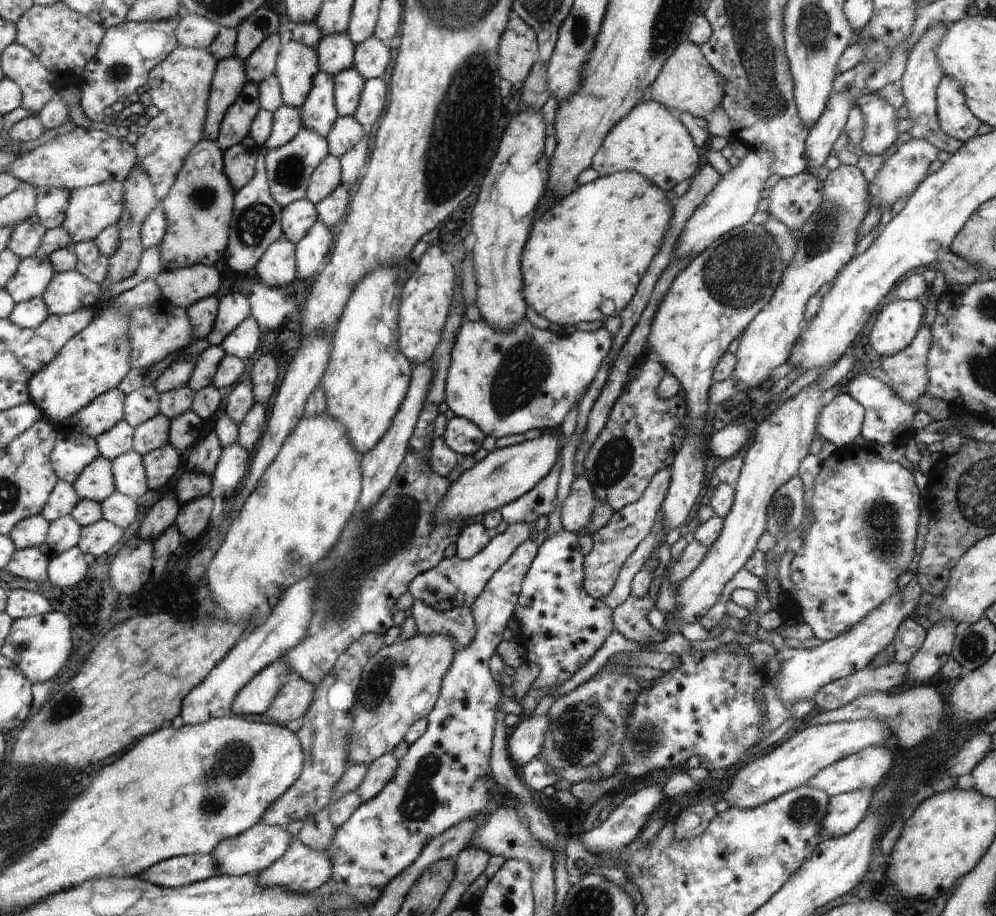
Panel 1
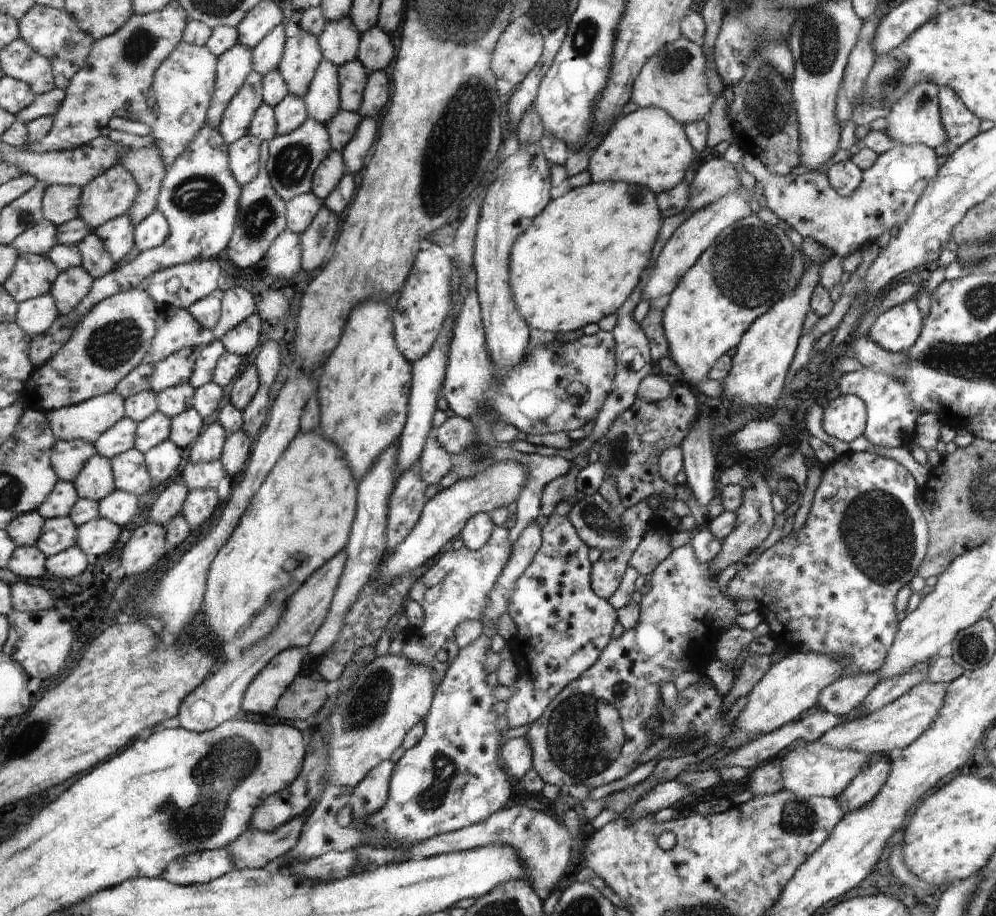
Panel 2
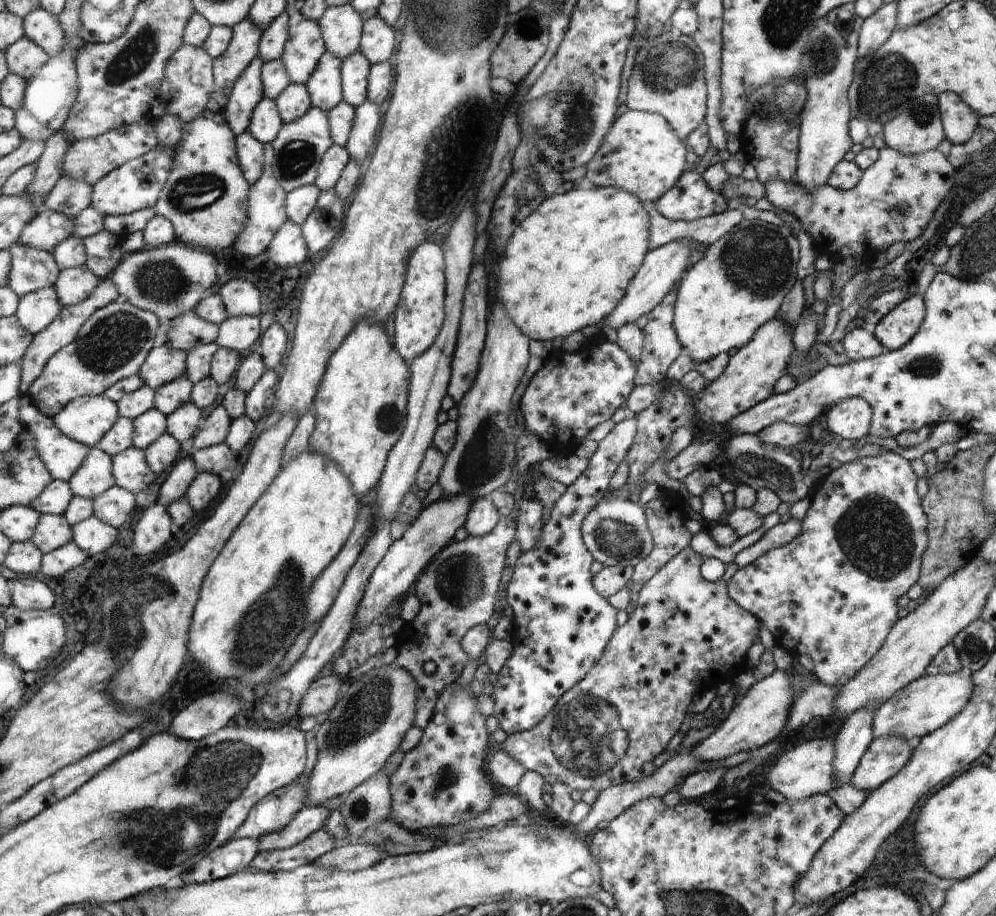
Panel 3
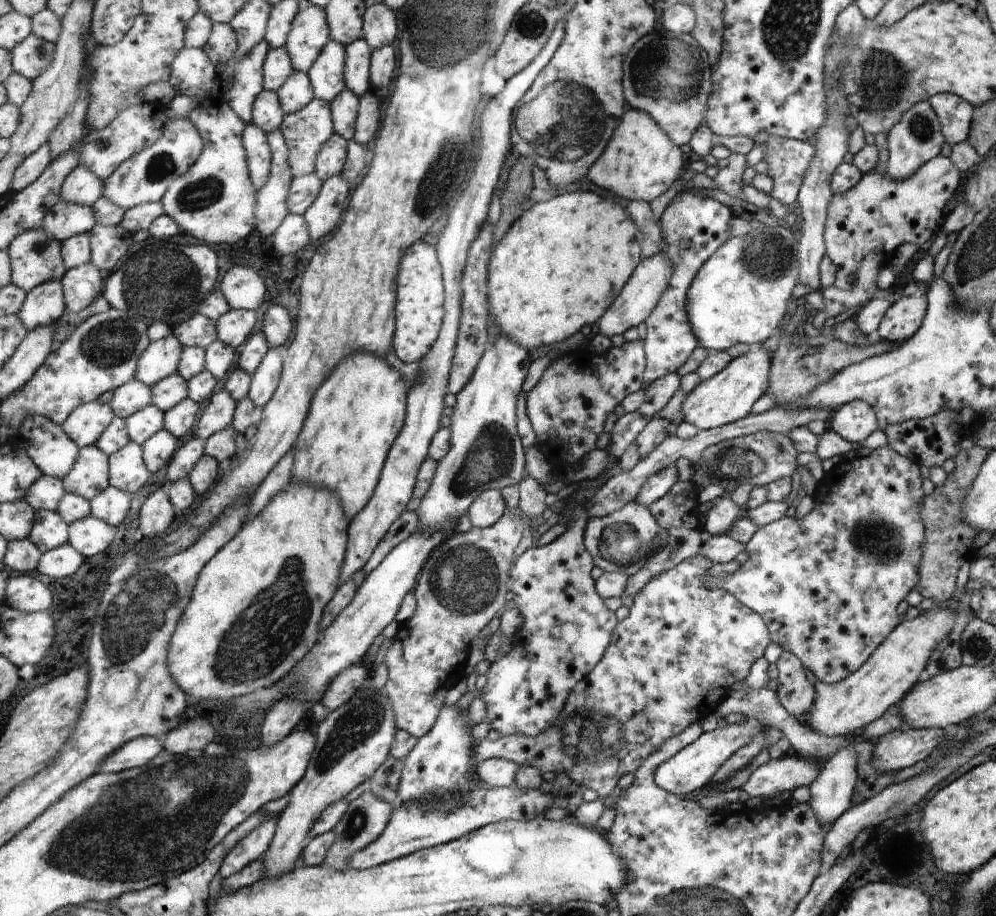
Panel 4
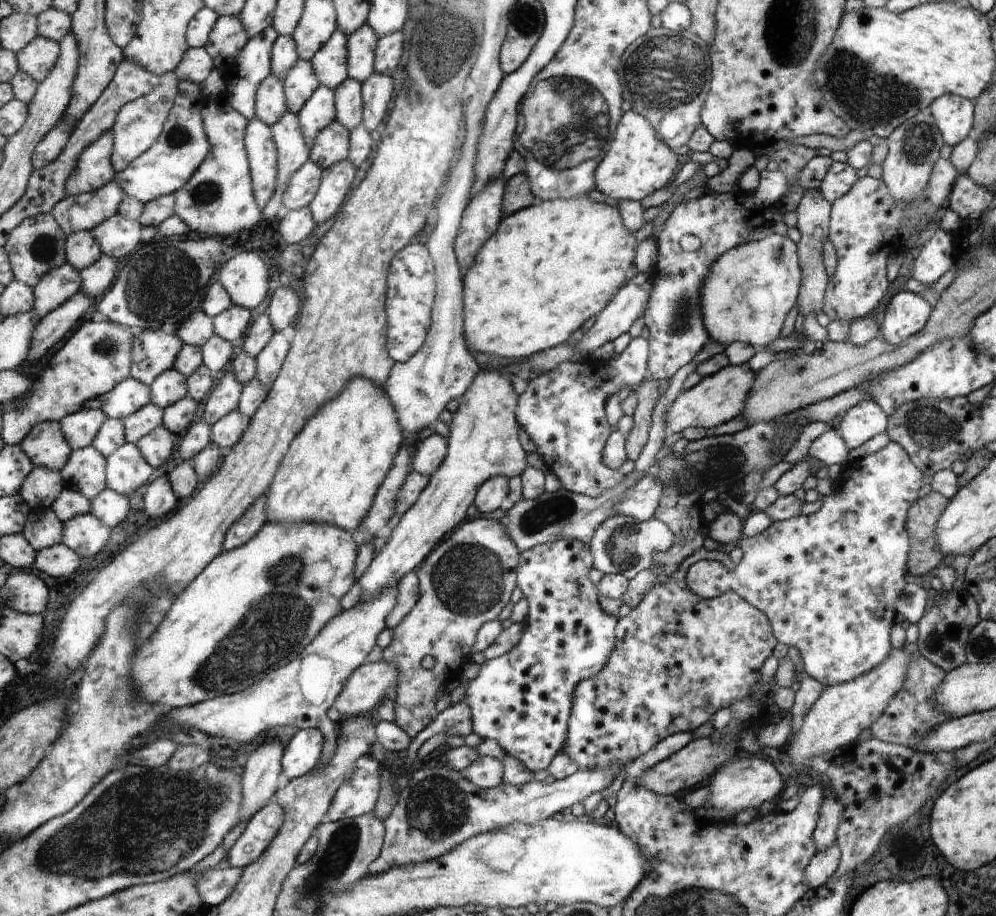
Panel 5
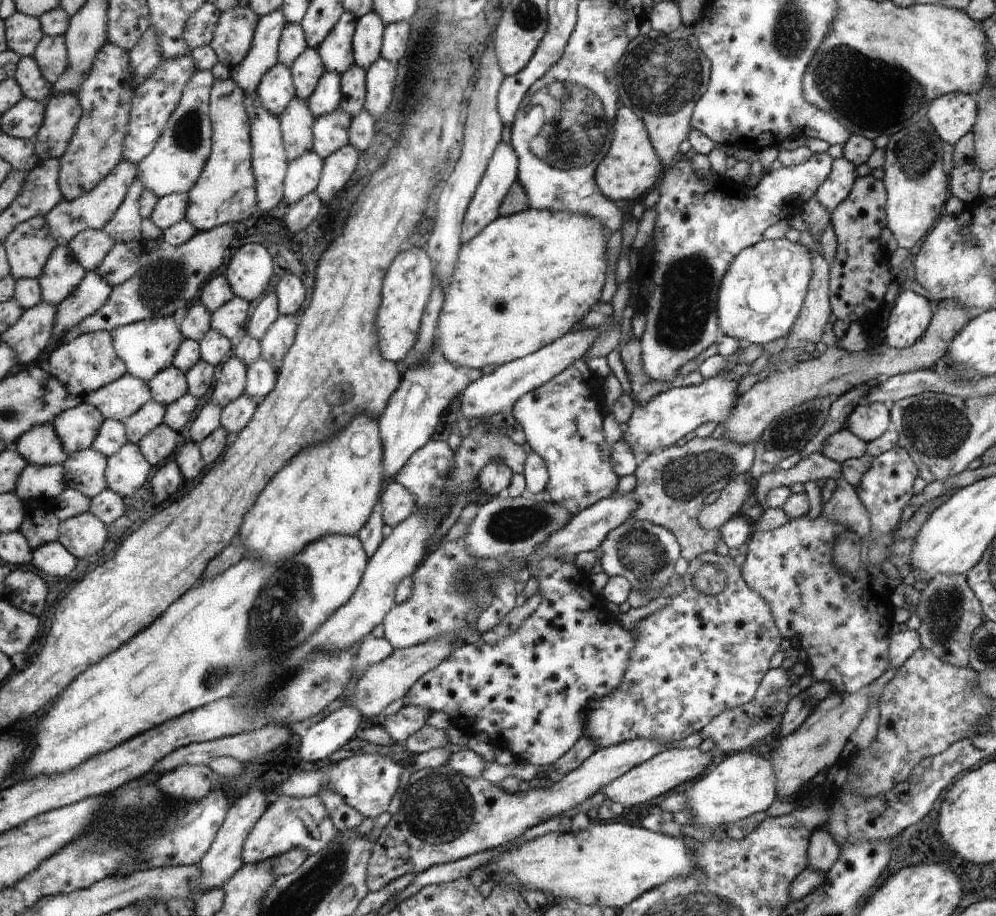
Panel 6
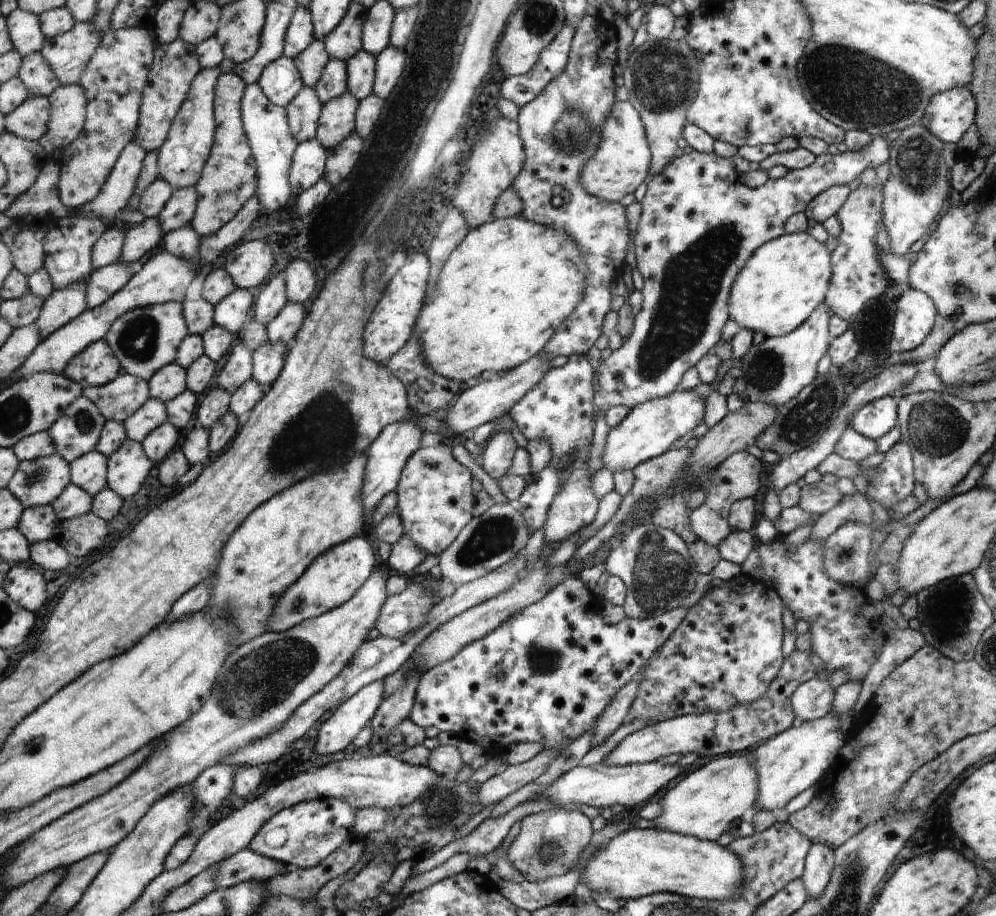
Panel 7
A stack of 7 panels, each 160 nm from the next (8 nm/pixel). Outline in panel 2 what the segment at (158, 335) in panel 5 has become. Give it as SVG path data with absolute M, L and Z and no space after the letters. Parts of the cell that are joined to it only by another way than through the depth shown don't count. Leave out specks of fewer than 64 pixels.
M203 346L184 348L170 354L152 366L150 386L154 393L170 389L172 386L187 384L192 380L198 356Z

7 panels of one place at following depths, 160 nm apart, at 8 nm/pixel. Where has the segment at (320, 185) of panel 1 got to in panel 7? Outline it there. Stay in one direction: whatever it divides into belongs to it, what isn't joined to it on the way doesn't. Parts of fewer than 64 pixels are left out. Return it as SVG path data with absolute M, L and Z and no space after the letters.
M348 91L323 104L316 137L326 150L336 148L353 134L359 104L360 101Z

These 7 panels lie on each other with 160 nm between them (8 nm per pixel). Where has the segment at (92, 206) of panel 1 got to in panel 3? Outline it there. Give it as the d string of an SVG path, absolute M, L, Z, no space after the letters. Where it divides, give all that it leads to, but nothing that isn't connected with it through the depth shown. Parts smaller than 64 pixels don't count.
M179 142L168 149L162 149L158 146L148 154L129 160L116 170L113 170L98 184L95 184L93 206L106 216L127 215L142 209L153 208L157 204L161 190L165 188L165 184L169 180L178 147Z

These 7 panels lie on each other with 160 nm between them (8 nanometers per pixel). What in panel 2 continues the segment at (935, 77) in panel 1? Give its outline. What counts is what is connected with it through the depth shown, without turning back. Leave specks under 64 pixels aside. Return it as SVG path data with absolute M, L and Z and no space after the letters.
M920 82L900 102L895 104L888 115L885 131L897 143L902 145L922 144L935 149L948 142L946 132L942 128L940 110L940 88L934 82Z

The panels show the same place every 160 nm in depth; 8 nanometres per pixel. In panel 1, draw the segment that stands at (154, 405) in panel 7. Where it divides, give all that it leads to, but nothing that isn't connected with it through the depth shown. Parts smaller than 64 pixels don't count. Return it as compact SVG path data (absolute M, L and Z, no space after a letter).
M158 414L150 421L142 422L133 434L133 451L142 457L164 446L168 442L168 426L172 426L172 420L164 414Z

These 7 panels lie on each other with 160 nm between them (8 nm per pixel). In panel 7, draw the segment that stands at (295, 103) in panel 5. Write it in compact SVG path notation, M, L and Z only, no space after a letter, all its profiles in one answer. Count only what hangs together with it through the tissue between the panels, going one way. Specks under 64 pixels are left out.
M314 40L308 49L293 60L304 80L304 87L315 88L330 59L325 42Z

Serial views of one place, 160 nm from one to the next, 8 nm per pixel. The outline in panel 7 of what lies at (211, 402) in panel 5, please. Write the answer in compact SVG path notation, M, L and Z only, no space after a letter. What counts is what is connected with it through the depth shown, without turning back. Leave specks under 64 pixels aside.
M242 343L234 345L229 361L224 364L218 374L219 388L232 394L236 389L240 389L246 381L251 380L252 373L253 352Z

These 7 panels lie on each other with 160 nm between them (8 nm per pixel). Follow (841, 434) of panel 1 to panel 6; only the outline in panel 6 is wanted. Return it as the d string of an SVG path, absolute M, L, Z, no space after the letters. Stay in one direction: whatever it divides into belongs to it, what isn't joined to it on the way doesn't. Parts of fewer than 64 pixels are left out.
M859 403L848 415L846 428L865 443L892 429L892 412L885 403Z

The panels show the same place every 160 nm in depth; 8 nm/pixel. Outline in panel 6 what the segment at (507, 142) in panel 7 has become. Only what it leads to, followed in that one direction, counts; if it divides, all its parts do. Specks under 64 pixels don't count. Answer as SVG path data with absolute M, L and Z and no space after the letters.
M500 141L493 152L492 158L486 167L480 184L465 212L464 227L461 229L461 241L467 243L482 233L492 222L499 217L499 208L510 186L518 178L517 153L511 144Z

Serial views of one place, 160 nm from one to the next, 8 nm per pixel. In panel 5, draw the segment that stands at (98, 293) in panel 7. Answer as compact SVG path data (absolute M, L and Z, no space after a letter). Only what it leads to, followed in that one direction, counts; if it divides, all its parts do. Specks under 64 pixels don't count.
M80 291L65 305L44 317L33 332L28 364L38 364L44 356L48 356L50 350L54 350L56 344L70 334L78 320L82 320L84 314L90 314L97 307L98 302L98 299L90 298Z

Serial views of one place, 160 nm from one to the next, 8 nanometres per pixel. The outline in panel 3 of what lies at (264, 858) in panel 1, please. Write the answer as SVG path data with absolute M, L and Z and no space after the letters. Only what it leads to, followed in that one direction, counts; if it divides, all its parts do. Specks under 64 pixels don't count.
M323 805L305 806L285 829L259 837L258 853L292 848L319 828L324 827L330 813L331 811Z

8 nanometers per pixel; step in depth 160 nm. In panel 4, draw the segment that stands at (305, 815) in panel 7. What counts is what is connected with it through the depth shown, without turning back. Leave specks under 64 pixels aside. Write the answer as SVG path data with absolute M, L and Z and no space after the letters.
M271 816L224 857L217 872L222 880L240 872L246 865L262 858L269 850L270 843L276 834L277 816Z

